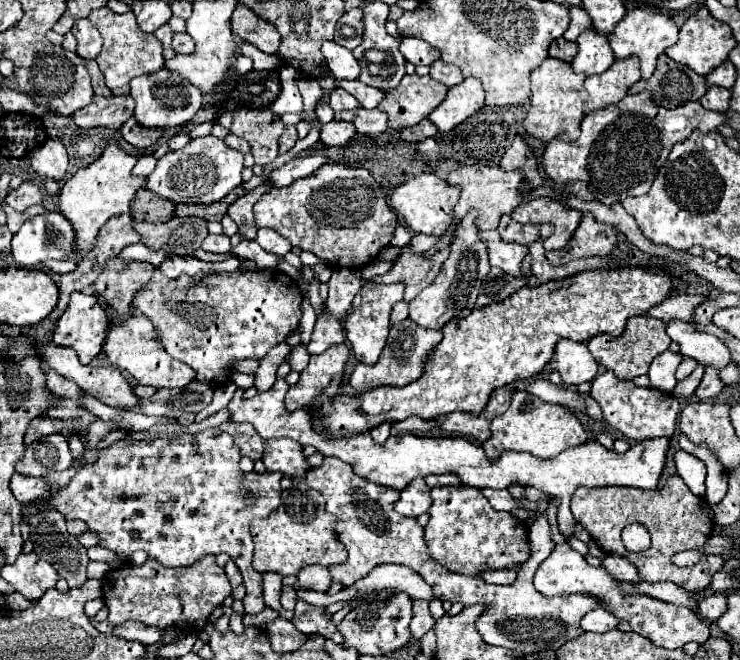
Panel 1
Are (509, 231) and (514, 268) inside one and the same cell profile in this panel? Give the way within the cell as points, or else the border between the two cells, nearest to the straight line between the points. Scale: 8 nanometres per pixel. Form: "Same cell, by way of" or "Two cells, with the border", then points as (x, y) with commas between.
Two cells, with the border (497, 229), (500, 233), (501, 241), (513, 245), (524, 245), (528, 247)

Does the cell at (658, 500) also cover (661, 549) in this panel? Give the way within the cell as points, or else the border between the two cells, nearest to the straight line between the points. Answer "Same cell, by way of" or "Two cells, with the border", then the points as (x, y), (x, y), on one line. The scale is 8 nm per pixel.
Same cell, by way of (663, 525)

